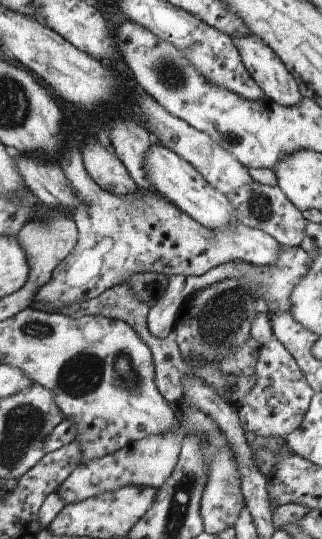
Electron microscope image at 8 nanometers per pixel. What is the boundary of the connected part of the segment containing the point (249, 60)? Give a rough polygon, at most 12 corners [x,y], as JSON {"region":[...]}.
{"region":[[232,36],[249,75],[281,106],[303,102],[293,74],[261,40]]}

